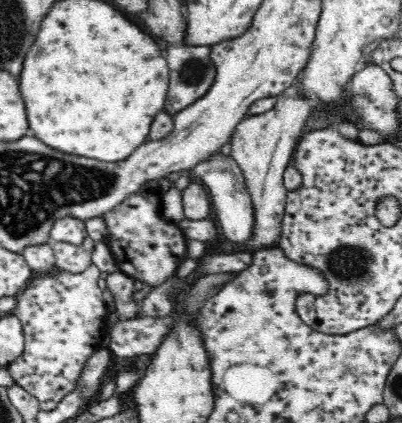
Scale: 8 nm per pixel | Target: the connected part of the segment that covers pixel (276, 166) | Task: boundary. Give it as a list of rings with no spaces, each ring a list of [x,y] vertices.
[[[300,95],[296,99],[287,98],[280,102],[277,100],[277,105],[271,111],[245,117],[230,137],[231,157],[242,169],[255,212],[255,229],[253,229],[255,233],[243,246],[255,249],[267,246],[275,248],[273,241],[281,235],[288,193],[284,186],[283,175],[293,159],[307,117],[309,117],[309,103]]]

